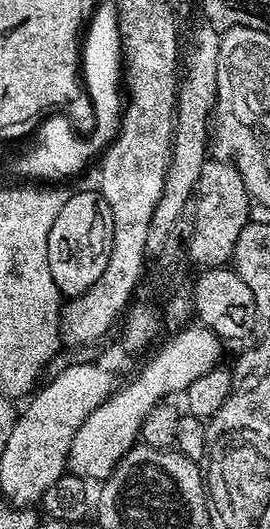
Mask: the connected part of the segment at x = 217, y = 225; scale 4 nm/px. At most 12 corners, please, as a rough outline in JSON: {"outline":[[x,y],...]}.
{"outline":[[231,162],[202,164],[186,243],[200,268],[224,266],[250,199]]}

